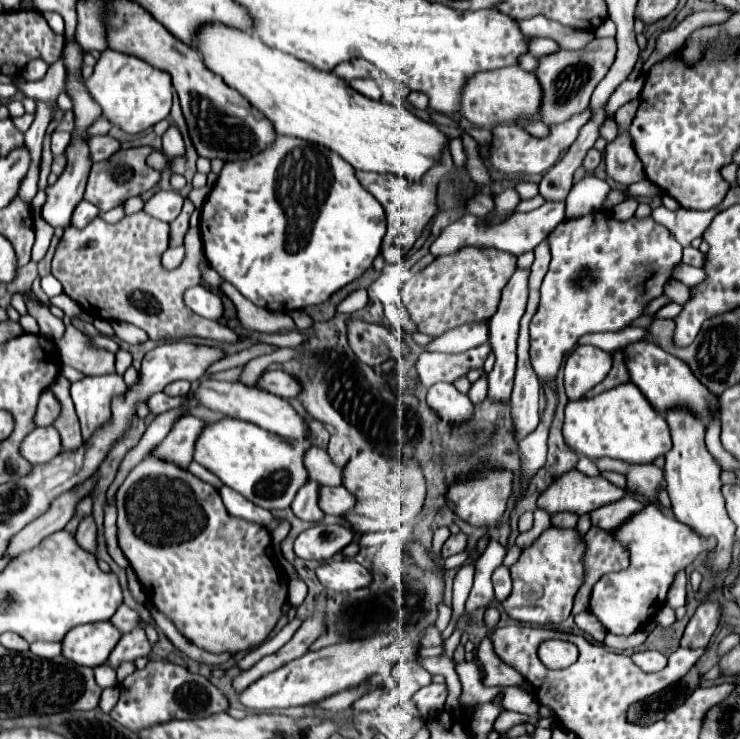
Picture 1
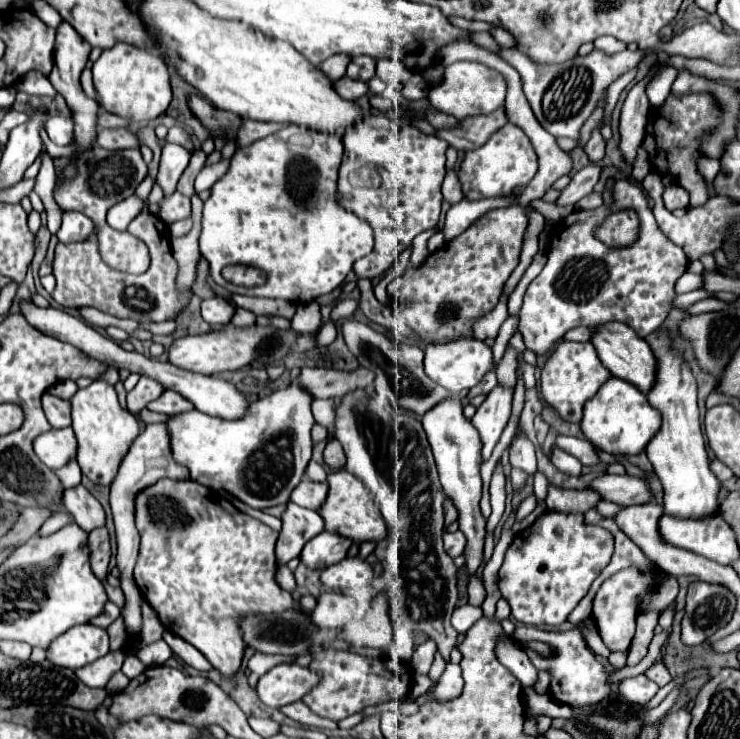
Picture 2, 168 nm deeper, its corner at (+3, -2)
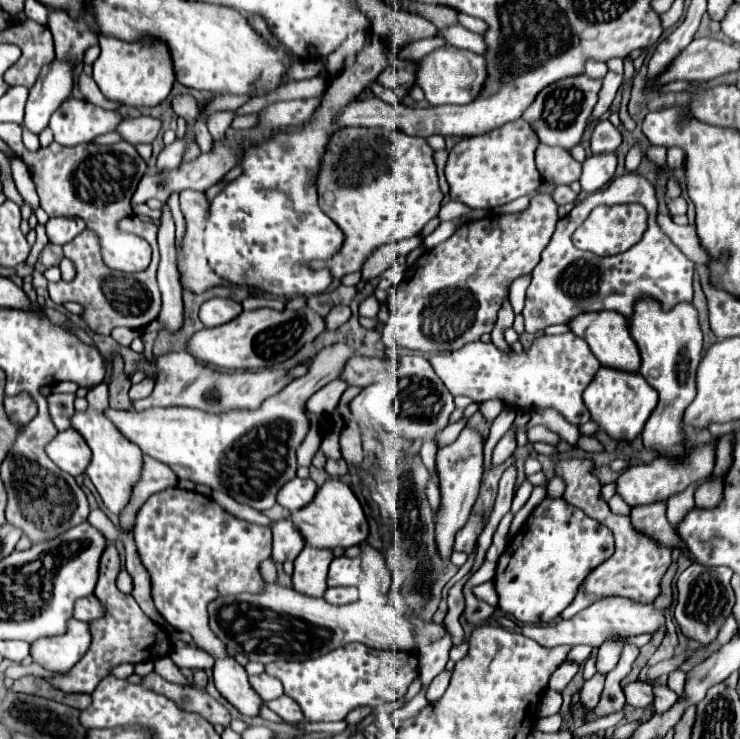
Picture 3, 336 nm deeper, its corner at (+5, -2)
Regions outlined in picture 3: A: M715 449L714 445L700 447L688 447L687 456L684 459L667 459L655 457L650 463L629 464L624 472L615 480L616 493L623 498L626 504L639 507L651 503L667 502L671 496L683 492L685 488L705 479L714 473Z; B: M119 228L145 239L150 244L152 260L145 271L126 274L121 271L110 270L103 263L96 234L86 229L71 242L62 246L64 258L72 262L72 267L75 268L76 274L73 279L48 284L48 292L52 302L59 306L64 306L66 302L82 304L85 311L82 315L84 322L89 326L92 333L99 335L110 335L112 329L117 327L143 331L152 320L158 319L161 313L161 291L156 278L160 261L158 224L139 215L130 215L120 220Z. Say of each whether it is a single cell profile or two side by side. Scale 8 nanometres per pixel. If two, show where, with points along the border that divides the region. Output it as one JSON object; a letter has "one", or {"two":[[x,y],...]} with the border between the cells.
{"A":"one","B":"one"}

